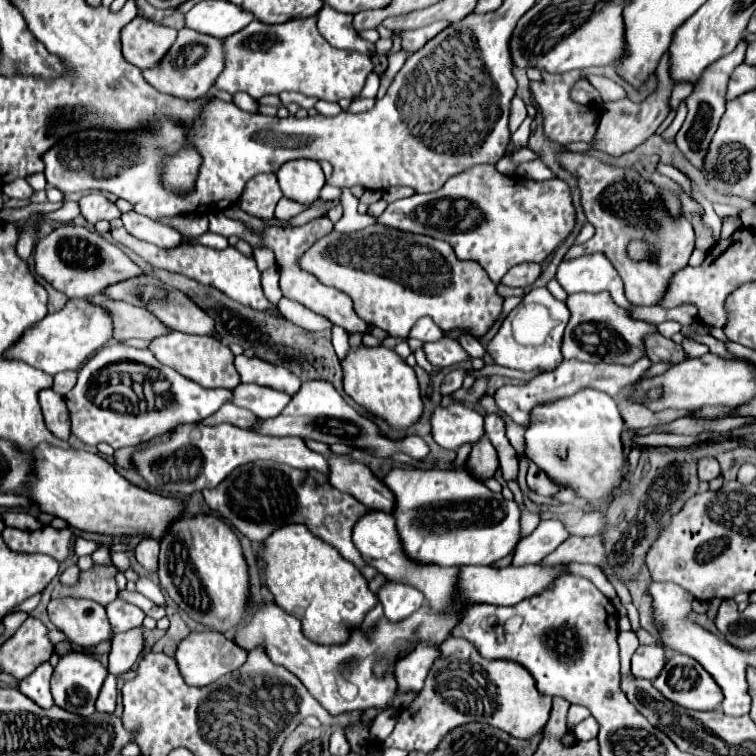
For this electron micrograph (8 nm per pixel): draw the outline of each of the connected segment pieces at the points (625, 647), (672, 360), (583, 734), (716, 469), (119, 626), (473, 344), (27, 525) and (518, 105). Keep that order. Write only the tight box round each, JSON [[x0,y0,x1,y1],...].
[[618,630,638,674],[646,334,684,366],[574,716,598,742],[698,458,722,482],[106,598,144,634],[460,336,486,358],[4,512,44,530],[510,98,526,132]]

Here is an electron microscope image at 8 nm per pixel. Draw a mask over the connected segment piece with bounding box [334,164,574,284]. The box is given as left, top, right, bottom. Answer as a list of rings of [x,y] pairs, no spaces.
[[[480,164],[452,176],[446,184],[428,194],[414,194],[388,204],[380,216],[358,214],[352,192],[342,192],[344,216],[334,224],[340,234],[358,232],[372,224],[382,224],[402,232],[424,234],[446,240],[460,260],[476,260],[488,272],[494,284],[520,262],[544,262],[574,226],[574,206],[570,190],[562,180],[524,180],[500,174],[492,164]]]

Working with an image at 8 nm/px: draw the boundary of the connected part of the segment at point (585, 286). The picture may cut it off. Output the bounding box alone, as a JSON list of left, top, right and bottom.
[556,254,636,308]

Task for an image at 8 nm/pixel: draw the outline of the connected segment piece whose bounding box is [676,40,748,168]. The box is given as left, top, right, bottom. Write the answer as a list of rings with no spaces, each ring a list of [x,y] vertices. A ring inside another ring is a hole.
[[[740,40],[740,44],[734,48],[734,52],[722,56],[720,60],[716,60],[716,64],[710,64],[706,70],[704,70],[704,76],[700,76],[700,84],[696,84],[694,92],[686,98],[686,104],[688,104],[688,116],[682,124],[682,128],[678,130],[676,134],[676,146],[684,152],[684,156],[696,166],[696,168],[702,168],[702,158],[706,154],[706,148],[712,140],[712,134],[716,132],[718,128],[718,122],[724,114],[724,94],[726,94],[726,84],[728,84],[728,78],[732,74],[732,70],[744,62],[744,52],[746,52],[746,46],[748,42],[746,40]]]

